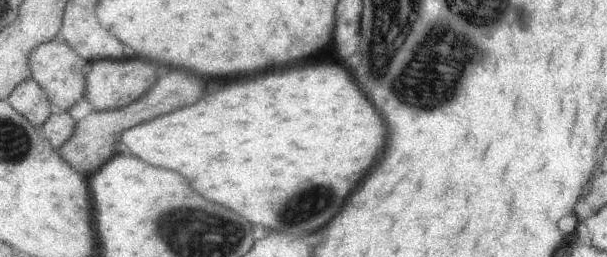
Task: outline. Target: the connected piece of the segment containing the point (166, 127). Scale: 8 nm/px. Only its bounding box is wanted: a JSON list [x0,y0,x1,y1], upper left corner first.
[121,63,385,237]

